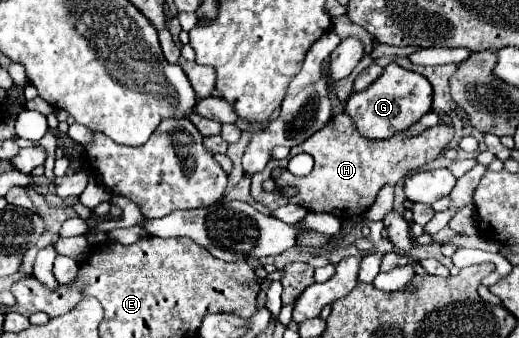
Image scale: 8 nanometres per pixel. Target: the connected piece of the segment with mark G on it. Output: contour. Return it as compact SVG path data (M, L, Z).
M389 63L371 87L367 87L361 93L353 93L345 103L345 113L353 119L359 133L367 139L387 139L415 121L419 121L429 109L433 101L433 89L431 83L413 71L407 71L395 63Z

